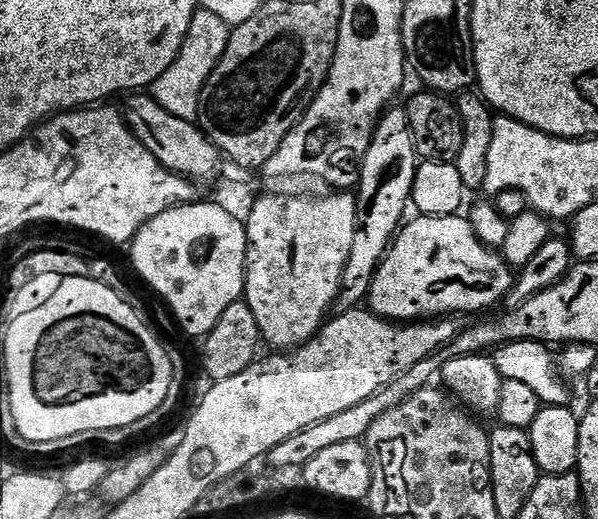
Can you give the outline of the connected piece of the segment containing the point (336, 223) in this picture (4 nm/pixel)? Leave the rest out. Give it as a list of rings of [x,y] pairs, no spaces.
[[[348,191],[335,192],[317,201],[299,201],[296,197],[268,193],[253,203],[246,216],[248,268],[244,270],[243,300],[248,302],[250,311],[254,311],[254,319],[258,319],[261,338],[276,348],[273,350],[291,351],[305,345],[324,326],[328,308],[337,304],[358,222],[355,196]]]

